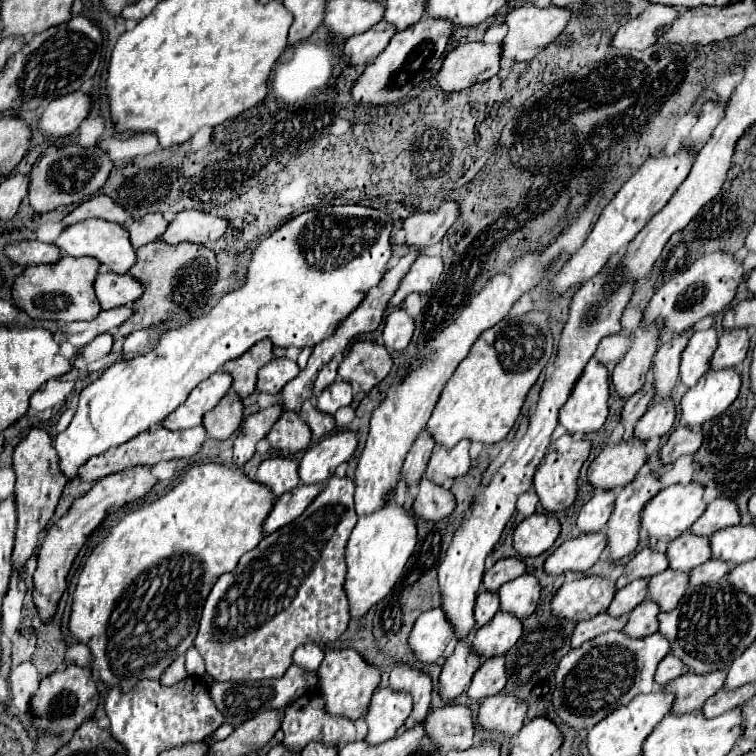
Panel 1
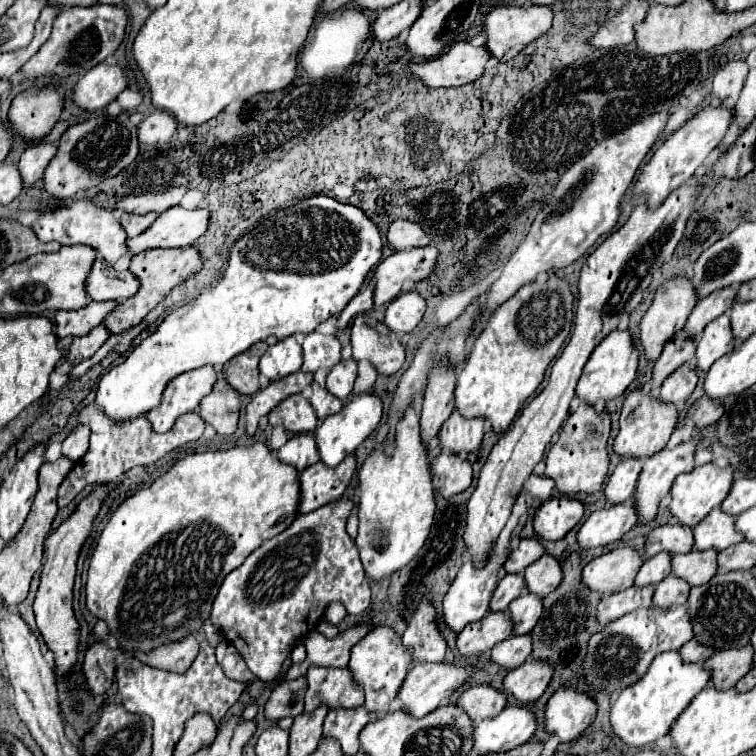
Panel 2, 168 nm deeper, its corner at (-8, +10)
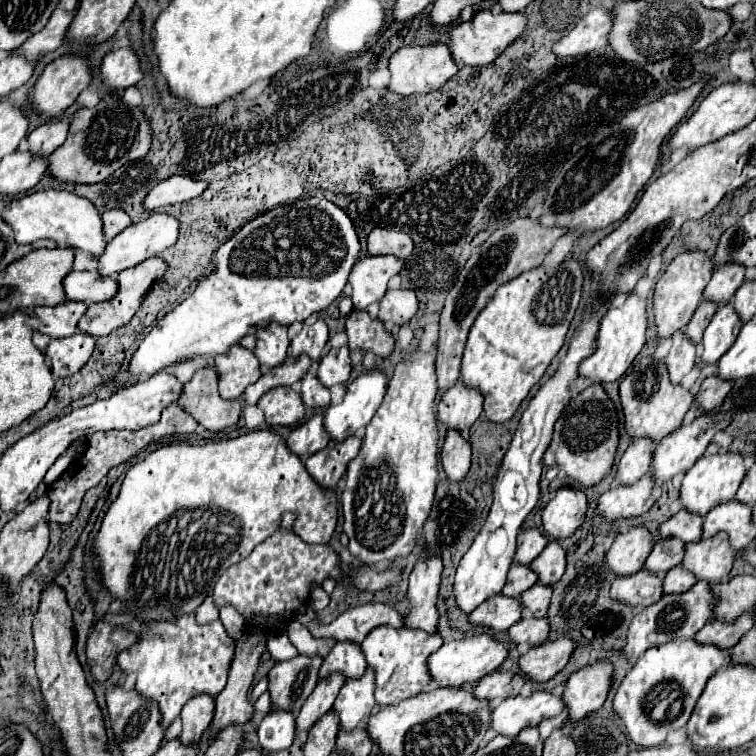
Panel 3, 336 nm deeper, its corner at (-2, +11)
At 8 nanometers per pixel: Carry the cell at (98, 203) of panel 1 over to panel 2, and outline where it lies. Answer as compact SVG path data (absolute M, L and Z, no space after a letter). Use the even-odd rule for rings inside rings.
M172 187L164 193L142 193L142 195L130 195L118 201L118 207L114 209L114 217L118 219L122 213L138 213L146 215L150 211L162 213L174 205L180 203L180 199L186 195L186 187Z

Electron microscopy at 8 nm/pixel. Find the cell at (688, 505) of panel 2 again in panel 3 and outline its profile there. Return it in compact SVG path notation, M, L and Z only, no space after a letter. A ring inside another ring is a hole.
M714 454L714 456L702 456L684 476L682 486L680 486L680 502L684 506L684 510L698 514L698 516L706 516L706 512L710 512L714 506L728 502L734 498L742 478L746 474L744 468L744 460L742 454Z

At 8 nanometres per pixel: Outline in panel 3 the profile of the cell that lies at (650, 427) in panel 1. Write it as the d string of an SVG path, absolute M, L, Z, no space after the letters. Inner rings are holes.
M678 330L672 336L674 344L666 356L666 366L670 374L672 384L680 384L680 380L694 368L696 362L696 346L682 336L682 330Z

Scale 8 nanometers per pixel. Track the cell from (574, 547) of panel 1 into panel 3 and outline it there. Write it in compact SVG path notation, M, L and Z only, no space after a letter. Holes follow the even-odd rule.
M646 474L632 486L616 486L604 492L596 504L596 514L606 522L634 518L648 512L658 496L658 486L654 484L652 476Z

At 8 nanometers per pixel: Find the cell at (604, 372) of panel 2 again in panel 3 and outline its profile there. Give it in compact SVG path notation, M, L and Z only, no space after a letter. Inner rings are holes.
M630 294L622 306L610 308L600 320L600 328L596 334L596 350L592 352L592 356L588 356L588 360L582 362L578 370L580 376L598 384L620 380L630 368L632 360L642 350L646 340L644 332L646 332L646 302L640 300L636 294Z

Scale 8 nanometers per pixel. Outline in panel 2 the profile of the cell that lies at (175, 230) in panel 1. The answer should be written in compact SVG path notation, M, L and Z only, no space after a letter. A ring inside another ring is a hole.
M180 205L164 211L158 219L138 237L126 241L126 247L132 255L138 255L148 249L174 249L192 245L208 229L208 211L194 209L188 211Z

